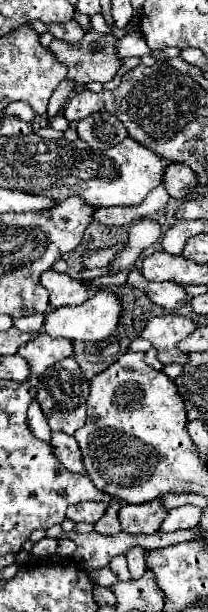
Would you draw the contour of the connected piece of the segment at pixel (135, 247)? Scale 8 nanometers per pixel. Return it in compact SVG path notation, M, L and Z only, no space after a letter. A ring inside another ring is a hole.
M142 218L138 222L134 222L128 230L126 248L120 254L116 254L110 268L114 268L114 270L130 268L136 262L136 258L140 256L140 252L146 250L148 246L156 244L160 236L162 236L162 228L158 222L154 222L150 218Z

